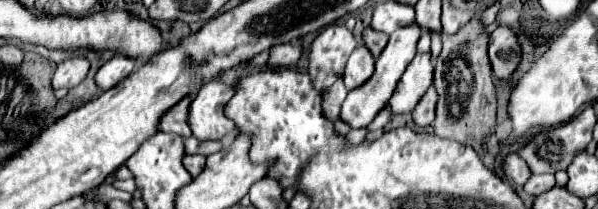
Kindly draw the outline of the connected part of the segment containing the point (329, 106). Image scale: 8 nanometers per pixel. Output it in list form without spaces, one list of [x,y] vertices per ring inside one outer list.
[[[339,78],[329,90],[323,92],[321,108],[323,108],[323,116],[325,116],[327,120],[331,120],[331,122],[337,120],[339,108],[341,108],[341,104],[343,104],[343,100],[345,100],[345,94],[347,94],[347,88],[345,88],[345,84],[341,82],[341,78]]]

